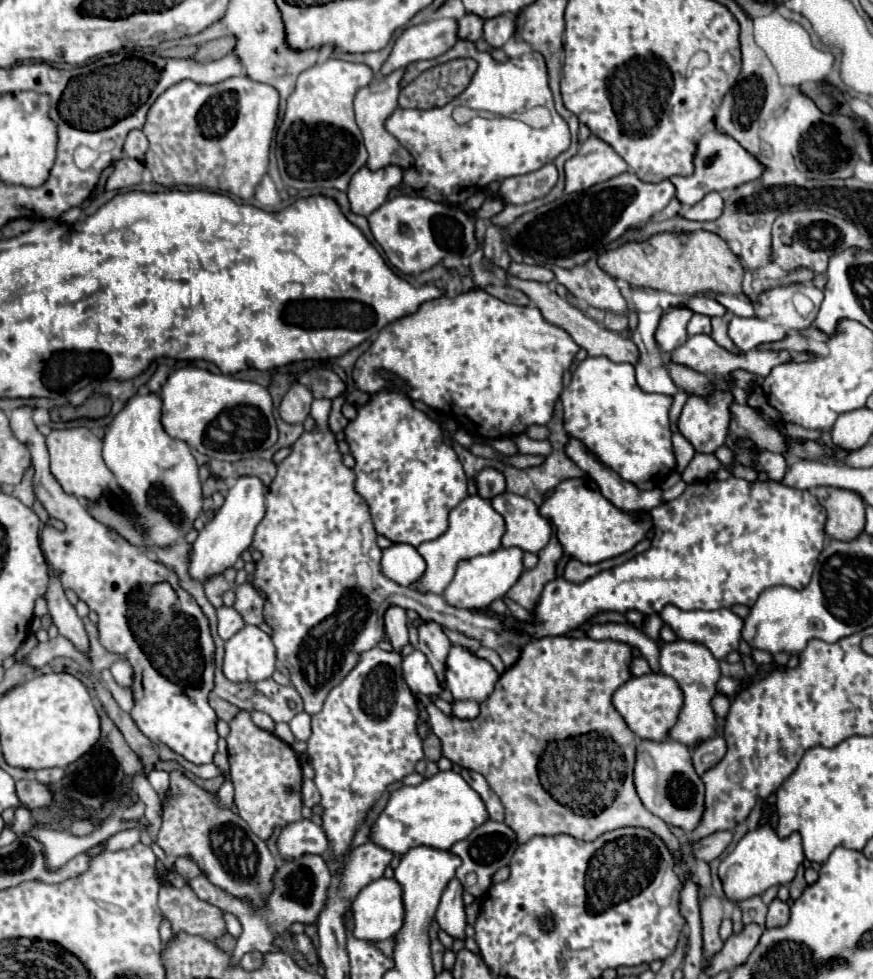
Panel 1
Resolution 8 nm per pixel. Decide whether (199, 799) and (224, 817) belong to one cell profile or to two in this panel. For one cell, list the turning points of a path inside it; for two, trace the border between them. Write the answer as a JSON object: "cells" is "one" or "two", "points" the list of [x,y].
{"cells":"one","points":[[210,806]]}

